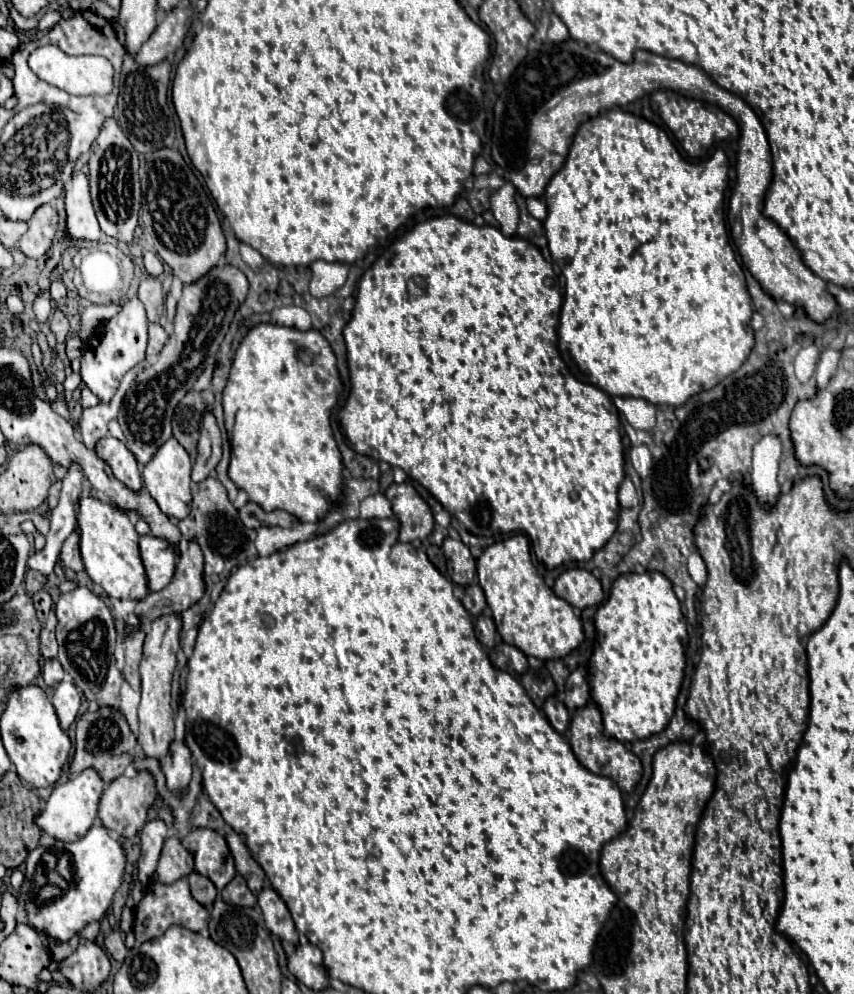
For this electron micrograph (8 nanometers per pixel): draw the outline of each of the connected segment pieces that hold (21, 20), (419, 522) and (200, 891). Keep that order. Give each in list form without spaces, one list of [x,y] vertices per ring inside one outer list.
[[[10,10],[10,18],[14,20],[16,28],[20,28],[20,30],[32,30],[32,28],[36,28],[36,26],[38,26],[38,22],[40,22],[40,18],[30,20],[30,18],[24,18],[22,14],[18,14],[16,10]]]
[[[410,482],[390,484],[384,492],[392,504],[392,512],[400,522],[400,540],[424,540],[432,534],[434,516]]]
[[[190,872],[190,874],[188,874],[188,884],[190,884],[192,896],[194,896],[200,904],[212,906],[212,902],[214,902],[216,896],[218,896],[218,890],[216,890],[216,886],[214,886],[206,876],[202,876],[202,874],[198,874],[198,872]]]

